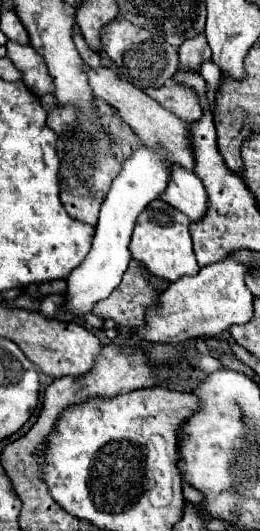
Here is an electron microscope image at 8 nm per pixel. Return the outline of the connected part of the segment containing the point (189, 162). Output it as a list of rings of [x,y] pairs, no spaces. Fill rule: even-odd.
[[[100,66],[98,70],[90,70],[88,68],[88,80],[90,86],[94,90],[96,98],[106,100],[110,106],[114,106],[118,110],[118,114],[122,116],[122,120],[140,136],[140,140],[144,144],[164,144],[168,154],[172,156],[172,160],[186,168],[188,172],[194,172],[194,152],[192,152],[192,138],[190,138],[190,122],[178,118],[176,114],[168,112],[164,106],[156,104],[156,100],[152,100],[148,94],[144,94],[140,88],[128,84],[126,80],[120,80],[110,68]]]

